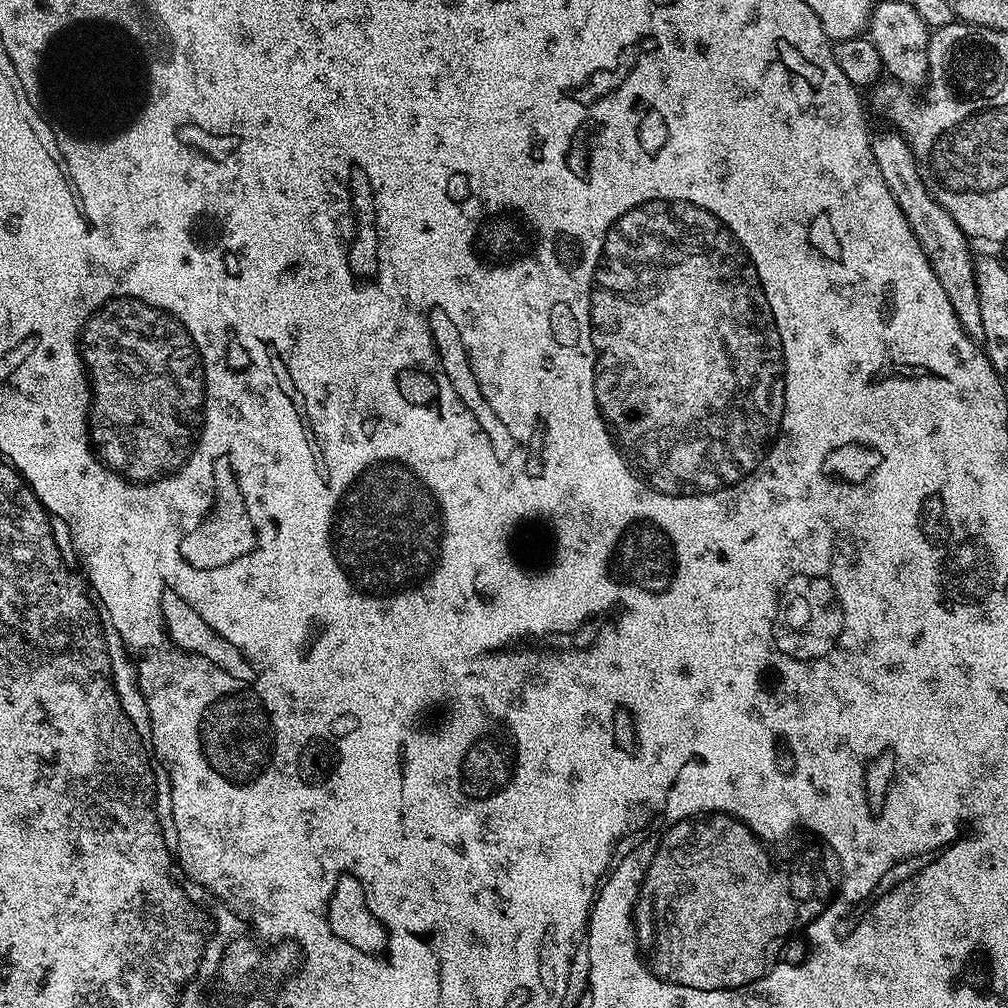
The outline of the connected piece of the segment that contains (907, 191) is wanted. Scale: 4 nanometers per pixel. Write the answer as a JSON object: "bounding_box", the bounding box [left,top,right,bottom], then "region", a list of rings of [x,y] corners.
{"bounding_box":[872,130,983,341],"region":[[[895,130],[875,133],[872,136],[874,158],[878,162],[878,170],[882,170],[882,182],[894,194],[910,230],[918,238],[938,282],[942,282],[942,290],[946,290],[946,298],[950,298],[950,306],[954,306],[954,314],[958,314],[958,322],[962,330],[971,340],[983,341],[982,306],[978,302],[978,286],[976,285],[976,260],[972,256],[973,245],[963,230],[946,214],[944,207],[930,194],[924,185],[924,177],[920,167],[916,165],[914,154],[903,136]]]}

